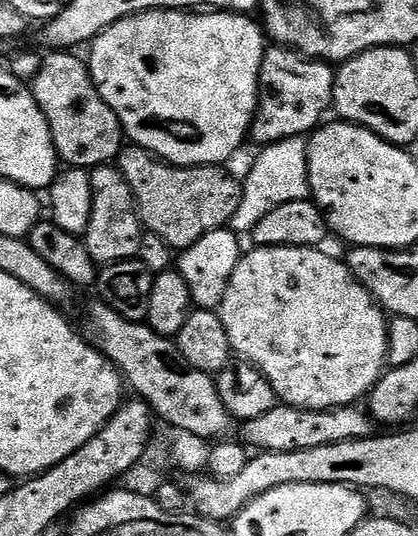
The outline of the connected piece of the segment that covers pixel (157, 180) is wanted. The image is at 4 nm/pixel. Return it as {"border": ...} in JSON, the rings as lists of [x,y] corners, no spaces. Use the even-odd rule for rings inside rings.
{"border":[[[138,146],[124,147],[119,153],[117,161],[119,173],[129,182],[131,193],[135,199],[135,208],[139,211],[139,219],[147,232],[157,234],[173,250],[182,250],[193,246],[197,238],[205,238],[218,228],[228,227],[237,214],[237,206],[241,202],[243,185],[237,179],[234,180],[223,166],[204,166],[202,168],[180,168],[173,164],[168,164],[145,151]]]}

